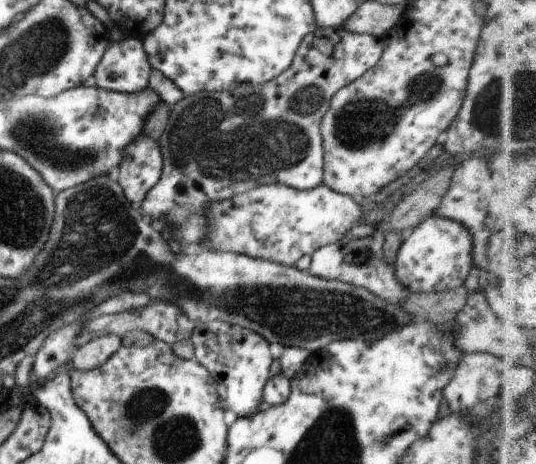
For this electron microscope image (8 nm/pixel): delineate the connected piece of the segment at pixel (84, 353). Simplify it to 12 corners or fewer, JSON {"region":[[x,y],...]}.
{"region":[[106,334],[77,347],[71,360],[78,371],[100,367],[116,353],[120,338]]}

